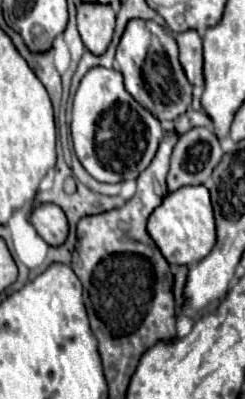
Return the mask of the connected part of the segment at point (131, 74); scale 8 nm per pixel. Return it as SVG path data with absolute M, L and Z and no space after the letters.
M134 18L126 24L116 50L116 62L124 76L126 90L150 110L160 122L172 122L182 116L192 102L192 84L188 82L178 58L178 44L160 24Z

